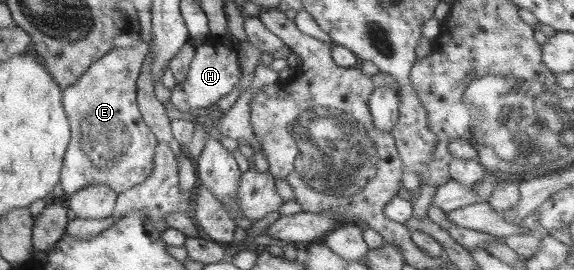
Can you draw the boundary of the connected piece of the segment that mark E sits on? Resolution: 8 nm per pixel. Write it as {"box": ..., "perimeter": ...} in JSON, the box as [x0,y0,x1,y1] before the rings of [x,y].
{"box":[60,34,157,197],"perimeter":[[[142,34],[137,45],[116,48],[105,54],[85,72],[73,86],[63,89],[61,102],[70,122],[70,142],[65,152],[60,172],[60,183],[65,197],[79,192],[90,184],[106,184],[120,193],[141,184],[152,173],[153,157],[157,147],[156,136],[143,120],[136,101],[137,80],[146,56],[149,54],[148,36]]]}

